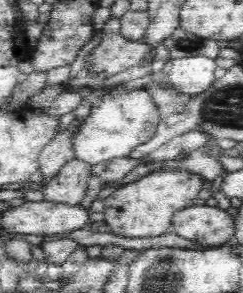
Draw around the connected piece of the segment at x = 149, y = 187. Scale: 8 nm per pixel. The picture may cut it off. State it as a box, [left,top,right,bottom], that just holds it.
[104,170,206,237]

